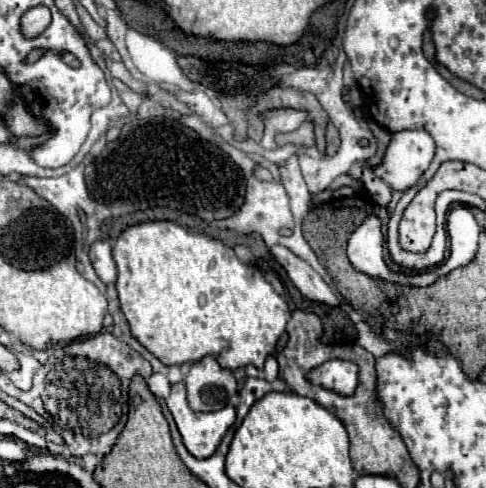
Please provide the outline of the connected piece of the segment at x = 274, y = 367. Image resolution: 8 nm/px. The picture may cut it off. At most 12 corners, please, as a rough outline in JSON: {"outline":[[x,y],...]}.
{"outline":[[268,357],[258,375],[266,381],[278,377],[278,363]]}

